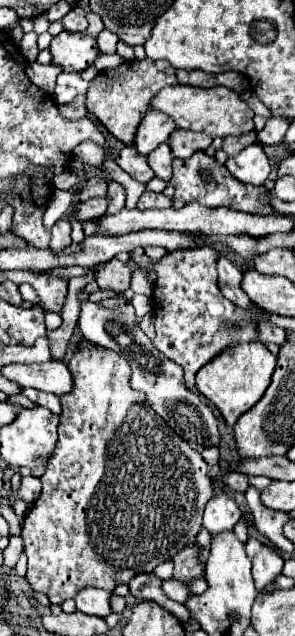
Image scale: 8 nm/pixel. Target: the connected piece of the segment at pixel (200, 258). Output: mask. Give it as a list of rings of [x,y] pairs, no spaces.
[[[210,246],[202,248],[186,248],[168,252],[174,268],[166,272],[156,272],[158,282],[154,288],[152,302],[158,302],[156,308],[156,336],[154,346],[170,360],[184,368],[186,386],[196,392],[194,376],[196,372],[210,362],[216,354],[220,354],[232,342],[252,342],[258,338],[256,318],[266,314],[254,306],[254,310],[242,310],[226,300],[218,288],[218,272],[216,260],[218,252]]]

